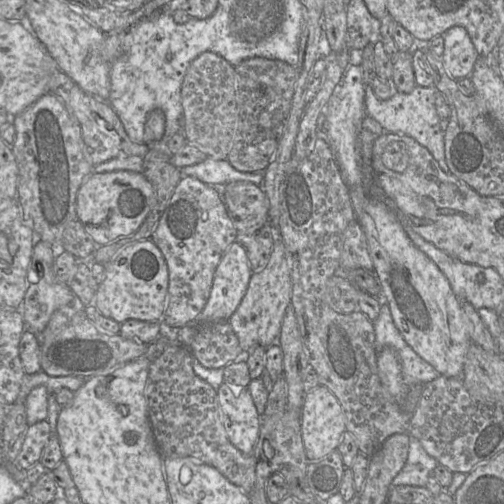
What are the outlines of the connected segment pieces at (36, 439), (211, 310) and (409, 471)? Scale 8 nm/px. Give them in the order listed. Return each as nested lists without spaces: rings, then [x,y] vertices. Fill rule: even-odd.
[[[44,420],[30,425],[25,439],[17,456],[17,465],[22,470],[28,470],[34,464],[40,462],[44,448],[50,439],[50,426]]]
[[[237,241],[233,242],[215,269],[211,292],[205,307],[193,322],[179,328],[175,332],[175,340],[189,347],[199,326],[216,321],[228,321],[242,301],[251,275],[252,271],[249,266],[246,250]]]
[[[410,437],[406,463],[393,479],[392,486],[425,487],[429,476],[438,464],[438,461],[425,451],[417,438]]]

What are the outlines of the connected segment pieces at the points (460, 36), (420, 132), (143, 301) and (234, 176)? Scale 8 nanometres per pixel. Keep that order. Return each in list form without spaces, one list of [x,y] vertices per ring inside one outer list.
[[[454,26],[442,36],[444,39],[442,63],[446,72],[455,80],[471,75],[479,55],[467,30],[462,26]]]
[[[368,84],[365,87],[365,110],[366,114],[376,120],[386,133],[412,137],[432,154],[444,173],[451,174],[445,159],[444,132],[440,127],[441,119],[435,107],[436,91],[438,90],[434,86],[420,87],[416,85],[410,93],[394,92],[391,98],[379,100],[371,85]]]
[[[148,239],[126,246],[105,264],[105,277],[96,288],[93,304],[103,316],[119,324],[129,319],[162,322],[167,297],[167,263],[160,249]]]
[[[206,158],[200,163],[180,168],[182,177],[194,177],[212,187],[224,187],[235,181],[247,181],[260,185],[264,179],[264,173],[245,173],[236,170],[227,159],[216,160]]]

